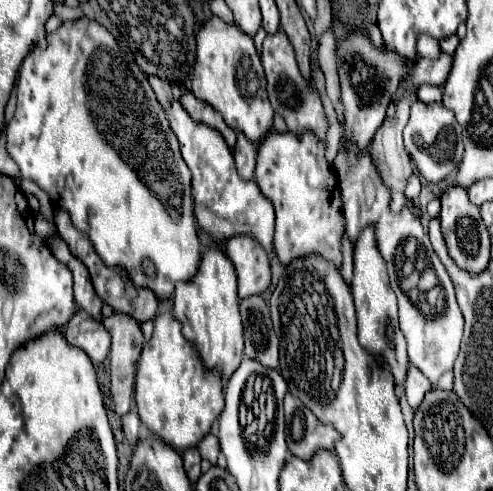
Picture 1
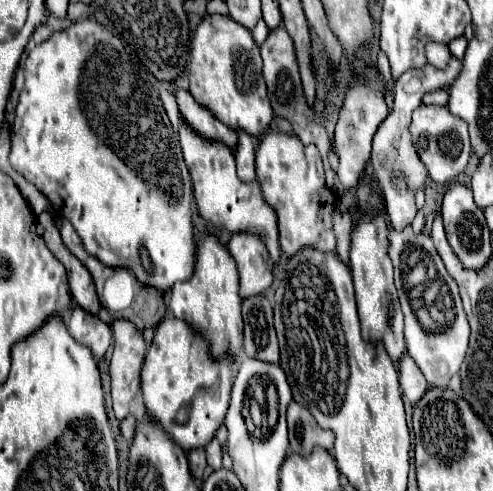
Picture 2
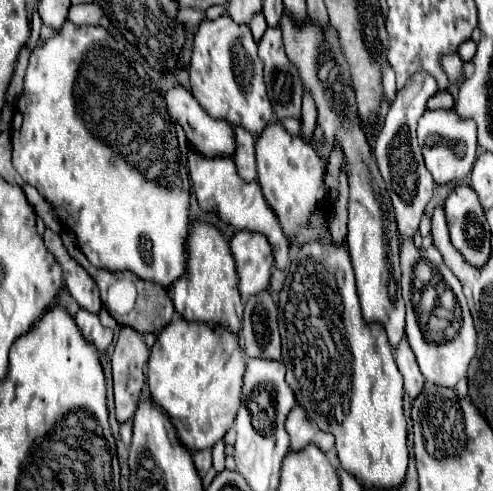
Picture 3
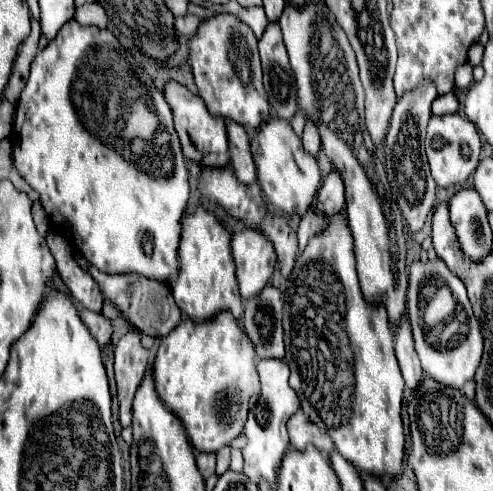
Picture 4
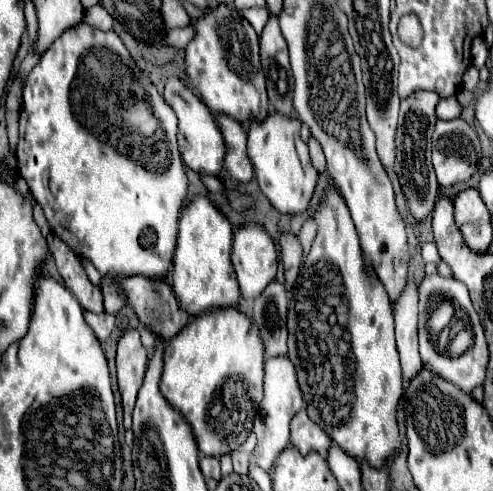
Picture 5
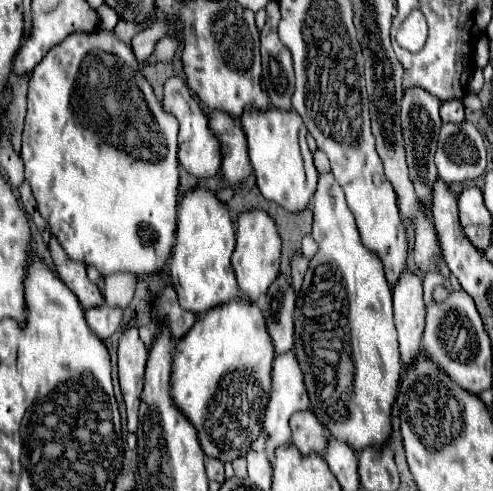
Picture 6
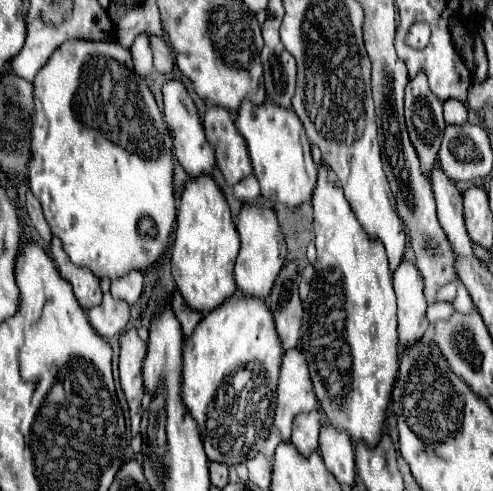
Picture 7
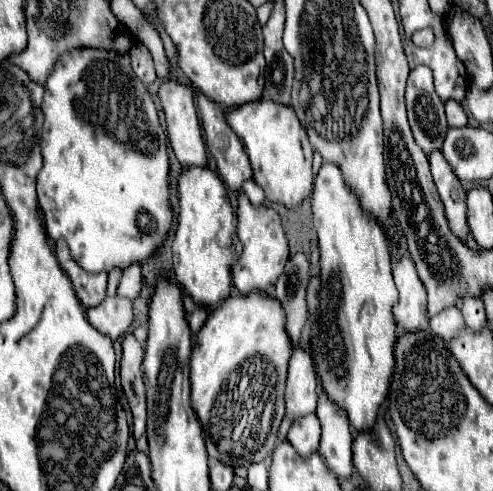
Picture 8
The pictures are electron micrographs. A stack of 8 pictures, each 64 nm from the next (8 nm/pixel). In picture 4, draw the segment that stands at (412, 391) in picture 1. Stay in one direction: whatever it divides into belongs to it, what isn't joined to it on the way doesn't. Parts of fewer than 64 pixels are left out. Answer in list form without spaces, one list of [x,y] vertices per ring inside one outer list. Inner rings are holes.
[[[404,316],[400,328],[396,330],[396,358],[406,382],[408,390],[416,390],[424,378],[424,372],[420,368],[416,350],[414,350],[414,340],[412,340],[412,332],[410,332],[410,324],[408,324],[408,316]]]

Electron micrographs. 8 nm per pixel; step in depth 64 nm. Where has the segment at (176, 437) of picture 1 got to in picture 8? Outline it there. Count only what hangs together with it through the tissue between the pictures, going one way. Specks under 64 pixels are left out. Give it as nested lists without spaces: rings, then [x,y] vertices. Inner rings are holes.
[[[260,292],[228,296],[214,308],[196,334],[190,354],[190,402],[204,428],[208,456],[236,468],[262,462],[272,454],[276,432],[284,418],[284,380],[290,354],[292,346],[284,332],[284,312],[280,312],[280,304],[270,296],[260,296]]]

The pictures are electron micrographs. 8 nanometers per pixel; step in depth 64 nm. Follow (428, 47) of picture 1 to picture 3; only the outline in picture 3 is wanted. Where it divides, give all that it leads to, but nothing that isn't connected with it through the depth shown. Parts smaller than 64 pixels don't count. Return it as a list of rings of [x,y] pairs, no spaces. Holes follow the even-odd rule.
[[[442,54],[440,56],[440,64],[442,64],[442,70],[446,72],[446,76],[450,78],[452,84],[460,84],[462,80],[462,60],[460,56],[456,54]]]

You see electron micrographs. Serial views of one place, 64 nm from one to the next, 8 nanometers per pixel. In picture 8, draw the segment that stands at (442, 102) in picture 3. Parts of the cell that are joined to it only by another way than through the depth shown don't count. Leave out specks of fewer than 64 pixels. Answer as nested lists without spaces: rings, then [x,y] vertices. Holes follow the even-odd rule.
[[[446,100],[446,118],[448,118],[448,126],[462,128],[468,124],[468,116],[466,116],[462,104],[456,100]]]

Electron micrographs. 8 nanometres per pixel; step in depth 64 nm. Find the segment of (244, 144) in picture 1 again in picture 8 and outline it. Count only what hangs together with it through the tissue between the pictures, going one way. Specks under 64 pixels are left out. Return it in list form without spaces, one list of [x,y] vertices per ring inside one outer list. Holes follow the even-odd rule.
[[[200,94],[198,98],[202,126],[210,154],[218,164],[218,174],[230,190],[240,190],[242,182],[252,178],[252,168],[242,140],[226,122],[226,110]]]

